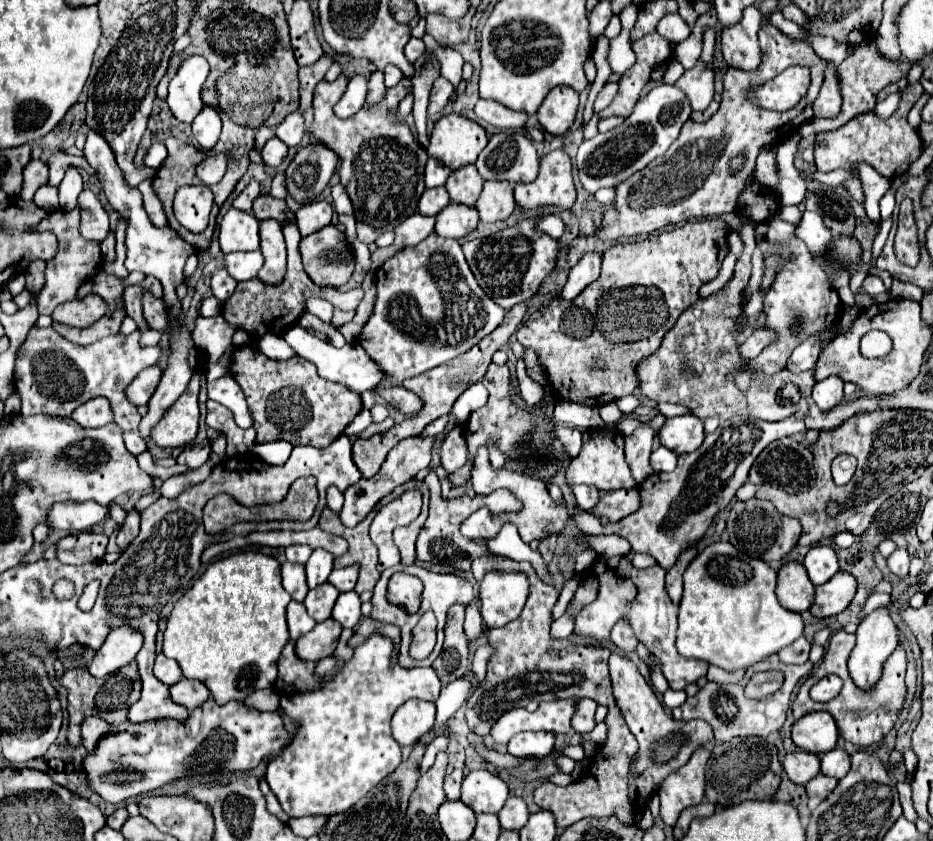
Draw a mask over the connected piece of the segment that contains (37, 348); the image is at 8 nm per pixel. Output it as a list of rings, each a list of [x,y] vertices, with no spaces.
[[[31,328],[23,342],[23,352],[17,352],[15,362],[15,388],[21,394],[21,414],[49,414],[49,416],[71,416],[71,412],[91,398],[103,396],[109,400],[115,424],[123,430],[127,450],[137,456],[145,452],[145,442],[139,434],[141,416],[137,408],[125,398],[125,386],[143,370],[153,366],[161,356],[159,346],[141,348],[139,330],[123,338],[121,334],[99,340],[91,346],[77,346],[61,338],[53,328]]]

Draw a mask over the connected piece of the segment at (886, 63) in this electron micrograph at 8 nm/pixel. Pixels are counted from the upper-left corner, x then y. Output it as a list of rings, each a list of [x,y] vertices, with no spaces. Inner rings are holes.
[[[865,40],[863,44],[857,44],[853,48],[853,52],[837,66],[839,76],[841,76],[841,96],[843,96],[843,106],[841,106],[841,112],[837,114],[837,118],[811,118],[809,122],[803,124],[803,128],[797,130],[797,134],[801,138],[805,138],[805,136],[815,136],[815,134],[819,134],[823,130],[837,130],[839,126],[849,122],[853,116],[857,116],[861,112],[873,110],[875,108],[877,92],[883,90],[891,82],[899,82],[909,72],[911,66],[913,66],[913,62],[909,62],[905,58],[899,58],[899,60],[885,58],[877,50],[877,44],[873,40],[871,42]]]

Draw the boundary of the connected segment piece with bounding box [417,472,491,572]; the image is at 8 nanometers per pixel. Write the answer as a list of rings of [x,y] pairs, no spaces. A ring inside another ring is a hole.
[[[430,472],[424,482],[427,483],[430,490],[429,518],[427,518],[423,530],[419,532],[419,538],[417,538],[417,560],[419,562],[433,562],[433,564],[447,564],[447,566],[453,566],[459,572],[469,572],[471,562],[475,558],[491,554],[485,538],[471,540],[471,538],[465,538],[459,532],[463,520],[479,508],[479,496],[477,498],[461,496],[461,498],[445,500],[441,496],[440,484],[435,472]]]

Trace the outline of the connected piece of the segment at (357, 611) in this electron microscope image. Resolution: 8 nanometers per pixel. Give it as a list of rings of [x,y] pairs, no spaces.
[[[355,590],[339,594],[339,600],[333,608],[333,618],[343,626],[343,628],[355,628],[361,620],[361,600]]]

